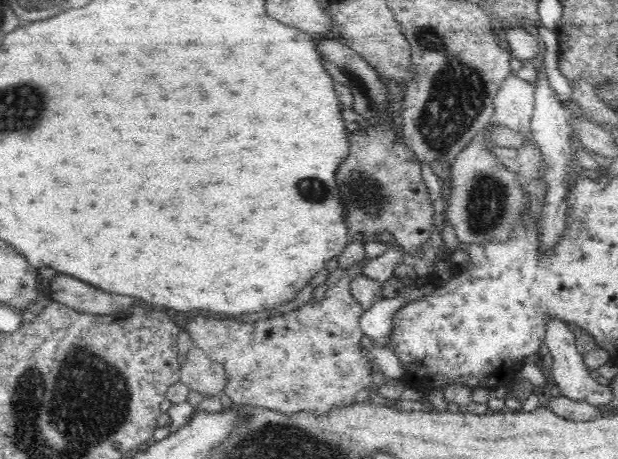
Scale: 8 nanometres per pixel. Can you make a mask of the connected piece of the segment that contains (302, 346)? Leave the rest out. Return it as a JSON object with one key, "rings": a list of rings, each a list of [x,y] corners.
{"rings":[[[363,262],[347,269],[338,267],[328,273],[328,289],[322,300],[312,298],[307,305],[273,319],[245,323],[232,317],[195,317],[191,323],[184,325],[184,329],[187,327],[185,331],[194,345],[201,348],[209,359],[224,365],[227,383],[223,392],[234,404],[263,407],[285,415],[305,411],[327,415],[333,407],[353,405],[357,391],[370,389],[371,374],[376,368],[361,348],[363,332],[359,321],[364,309],[351,293],[351,281],[362,274],[362,267]]]}

